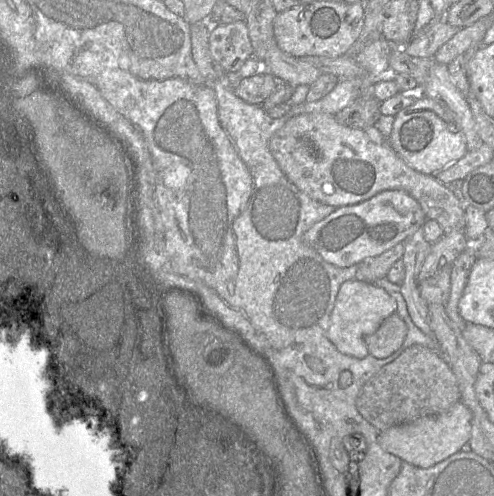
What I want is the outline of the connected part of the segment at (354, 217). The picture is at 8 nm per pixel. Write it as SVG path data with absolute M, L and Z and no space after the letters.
M386 190L361 203L336 208L313 225L303 240L326 262L348 267L404 243L426 220L425 212L414 197L401 190Z

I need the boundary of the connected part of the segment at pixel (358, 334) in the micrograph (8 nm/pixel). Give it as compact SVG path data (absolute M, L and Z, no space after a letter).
M357 278L345 281L339 288L330 315L327 337L341 353L364 358L369 354L366 338L396 310L396 300L382 287Z

